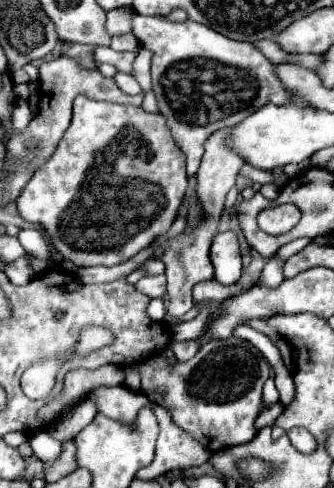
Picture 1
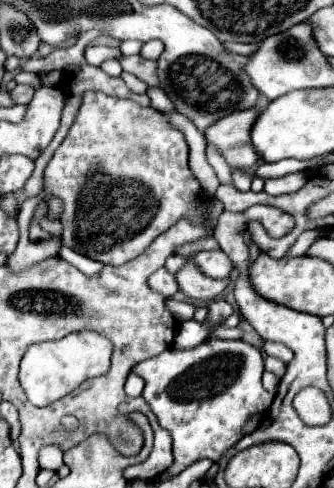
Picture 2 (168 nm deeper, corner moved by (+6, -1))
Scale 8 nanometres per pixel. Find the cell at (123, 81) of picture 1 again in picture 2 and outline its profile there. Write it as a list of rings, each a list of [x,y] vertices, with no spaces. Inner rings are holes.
[[[123,72],[121,74],[121,78],[124,80],[126,85],[129,86],[129,90],[133,90],[135,94],[145,94],[145,90],[147,90],[147,84],[145,84],[145,82],[141,82],[137,76]]]

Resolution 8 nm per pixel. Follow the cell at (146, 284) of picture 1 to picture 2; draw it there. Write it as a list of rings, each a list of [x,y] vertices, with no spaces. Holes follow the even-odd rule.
[[[161,268],[161,270],[157,270],[155,274],[149,276],[149,288],[157,290],[157,292],[163,294],[165,298],[171,298],[171,296],[179,290],[173,274],[169,274],[165,268]]]

